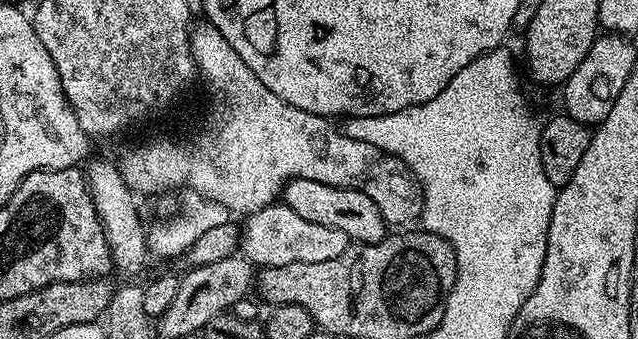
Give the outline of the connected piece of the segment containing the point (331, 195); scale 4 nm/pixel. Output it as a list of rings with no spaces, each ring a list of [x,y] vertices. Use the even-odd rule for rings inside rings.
[[[292,179],[283,192],[283,202],[303,221],[315,221],[315,225],[331,225],[340,229],[354,243],[377,243],[387,234],[387,224],[379,205],[356,187],[336,187],[323,185],[323,181]]]

